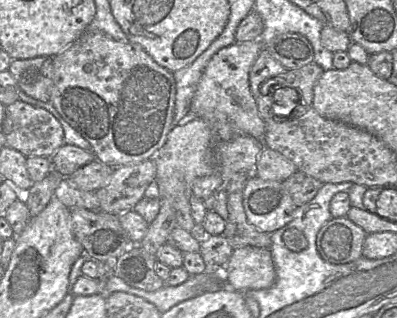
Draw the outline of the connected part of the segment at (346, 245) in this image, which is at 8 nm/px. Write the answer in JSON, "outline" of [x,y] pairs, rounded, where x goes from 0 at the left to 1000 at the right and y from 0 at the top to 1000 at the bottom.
{"outline":[[[836,686],[801,730],[798,789],[834,830],[872,830],[909,811],[924,733],[882,689]]]}

